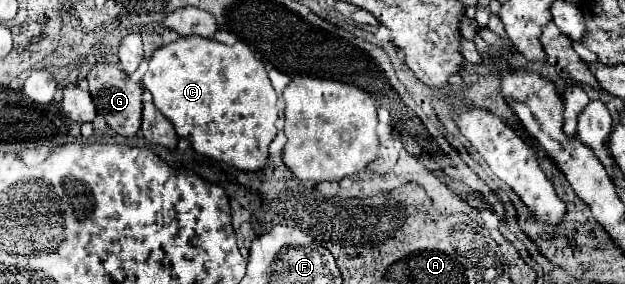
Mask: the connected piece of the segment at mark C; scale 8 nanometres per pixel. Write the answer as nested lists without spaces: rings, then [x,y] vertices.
[[[201,36],[179,38],[155,50],[143,76],[143,86],[153,94],[153,102],[163,112],[163,116],[171,120],[177,136],[187,138],[197,154],[225,162],[245,172],[255,172],[265,166],[267,148],[277,134],[277,94],[269,82],[264,61],[255,58],[253,50],[247,44],[237,42],[233,46],[227,46]]]

